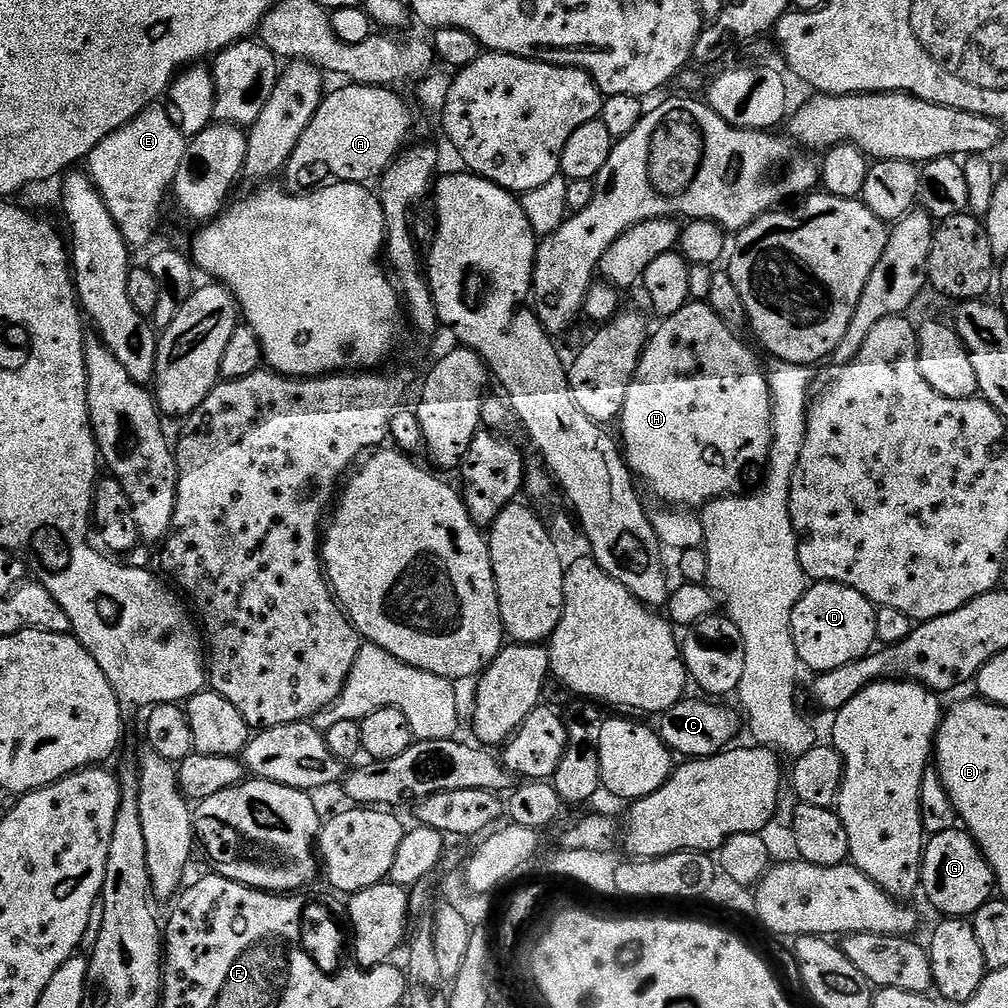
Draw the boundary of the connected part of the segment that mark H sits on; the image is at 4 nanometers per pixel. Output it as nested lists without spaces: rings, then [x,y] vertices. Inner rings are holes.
[[[689,302],[678,314],[667,317],[660,329],[653,331],[648,337],[648,344],[644,348],[642,358],[638,362],[638,370],[630,382],[630,390],[626,390],[624,408],[620,411],[618,425],[622,451],[628,462],[628,470],[633,477],[645,480],[652,487],[652,492],[660,500],[665,500],[665,505],[679,506],[684,510],[700,510],[712,500],[721,499],[733,491],[736,479],[743,474],[744,468],[751,464],[763,465],[768,459],[768,451],[772,445],[772,395],[768,385],[768,374],[765,365],[760,364],[756,357],[757,349],[739,340],[737,333],[726,321],[717,314],[706,302]]]

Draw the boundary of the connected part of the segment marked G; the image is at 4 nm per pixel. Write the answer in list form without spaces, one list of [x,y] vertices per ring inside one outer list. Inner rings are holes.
[[[963,827],[946,830],[946,834],[931,837],[924,845],[924,861],[920,864],[922,896],[925,896],[938,911],[948,918],[971,918],[988,900],[993,899],[996,875],[986,862],[983,850],[976,844],[974,837]]]

